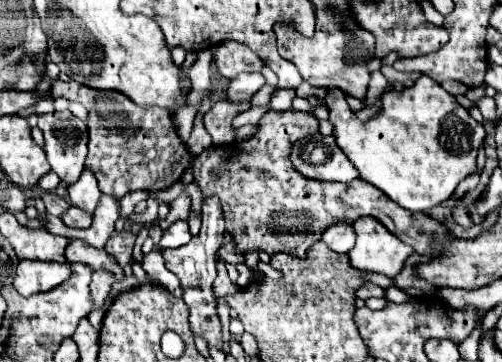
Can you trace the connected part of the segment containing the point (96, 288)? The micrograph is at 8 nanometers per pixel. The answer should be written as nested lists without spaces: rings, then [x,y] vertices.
[[[95,271],[91,279],[91,297],[93,297],[93,309],[99,309],[105,305],[105,299],[111,291],[115,277],[107,271]]]

